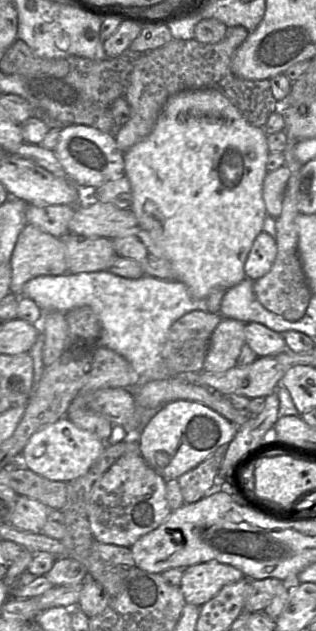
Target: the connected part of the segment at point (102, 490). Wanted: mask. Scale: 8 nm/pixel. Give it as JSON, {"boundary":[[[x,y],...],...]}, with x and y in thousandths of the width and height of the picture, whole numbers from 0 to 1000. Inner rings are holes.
{"boundary":[[[399,715],[310,761],[288,778],[275,816],[294,851],[326,862],[415,868],[449,849],[513,832],[544,813],[525,788],[525,761],[478,742],[443,715]]]}

